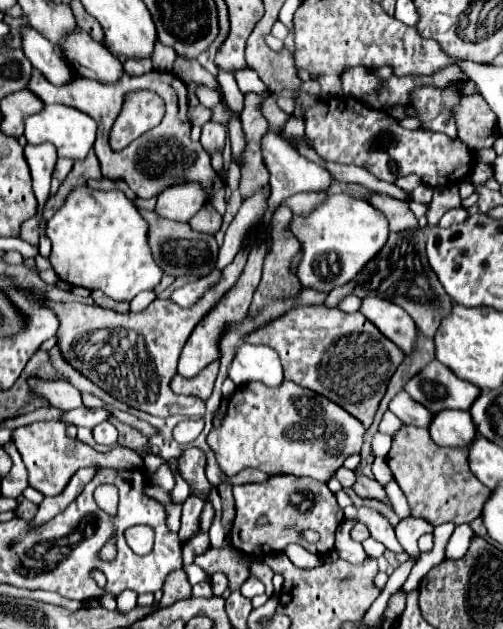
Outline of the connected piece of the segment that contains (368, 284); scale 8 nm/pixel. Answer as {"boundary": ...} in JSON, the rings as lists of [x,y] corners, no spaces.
{"boundary":[[[422,227],[414,231],[404,231],[404,233],[390,233],[384,249],[380,249],[380,253],[372,261],[368,261],[368,265],[364,265],[364,269],[352,281],[348,281],[348,285],[336,287],[326,297],[324,303],[328,307],[334,307],[346,295],[356,295],[356,297],[374,295],[400,305],[414,319],[420,333],[424,333],[428,339],[434,337],[440,321],[452,309],[452,299],[444,293],[438,277],[432,273],[432,267],[426,261]]]}

